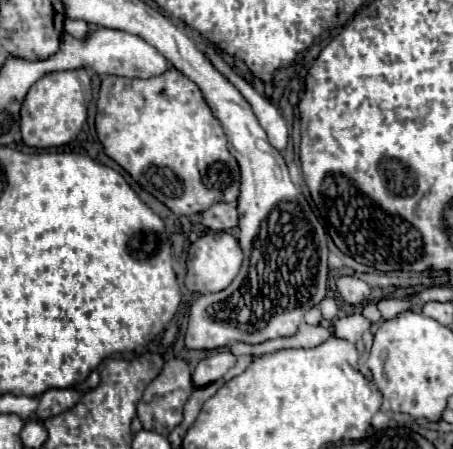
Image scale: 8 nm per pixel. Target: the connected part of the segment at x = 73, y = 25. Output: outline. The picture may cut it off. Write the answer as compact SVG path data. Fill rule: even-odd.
M68 20L66 24L64 24L64 30L68 32L68 34L72 34L72 36L76 36L76 38L84 38L86 34L88 34L88 24L86 22L82 22L82 20Z

